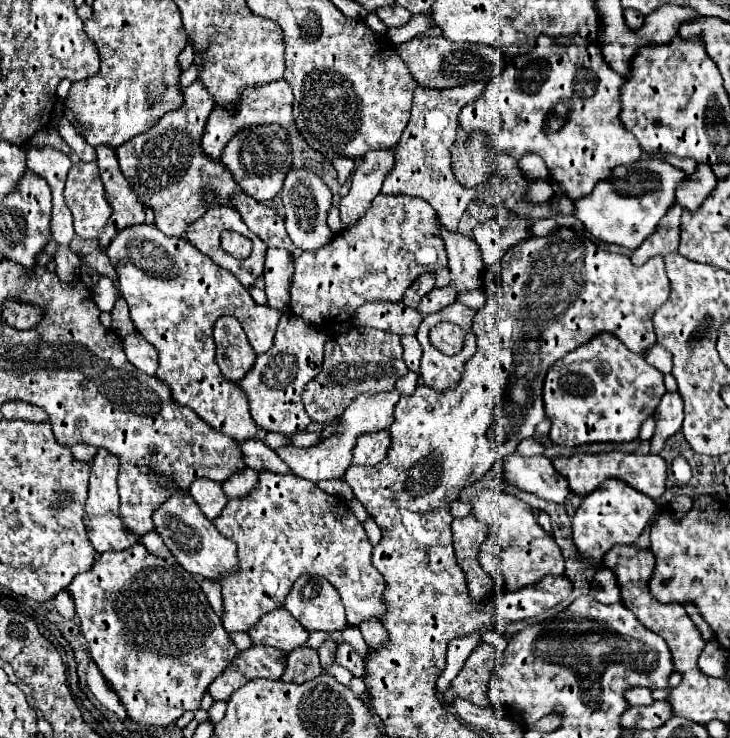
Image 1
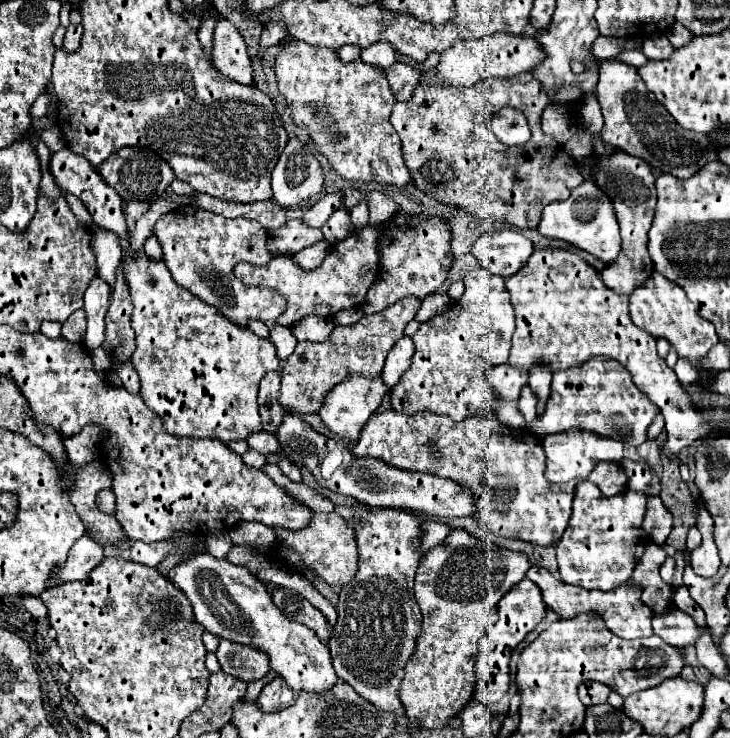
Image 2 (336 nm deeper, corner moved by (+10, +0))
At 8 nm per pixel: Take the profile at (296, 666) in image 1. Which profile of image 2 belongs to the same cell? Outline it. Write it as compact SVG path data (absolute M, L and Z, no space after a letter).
M281 677L269 681L261 693L259 693L259 699L257 699L257 705L261 711L281 711L285 707L289 707L295 699L297 699L297 691L289 689L285 685L285 681Z

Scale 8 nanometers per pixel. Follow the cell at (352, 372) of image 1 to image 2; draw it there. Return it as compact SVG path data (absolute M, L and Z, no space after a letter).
M405 297L397 301L393 307L383 309L375 315L361 317L355 325L341 327L337 325L325 343L297 343L293 355L287 359L281 375L281 405L289 411L295 409L305 415L317 413L325 395L333 385L343 381L351 373L361 373L369 377L377 377L385 365L385 357L395 341L403 335L405 325L415 319L421 301L417 297Z

